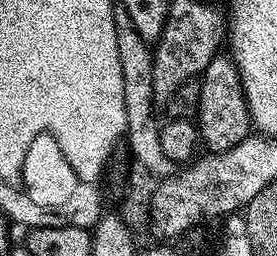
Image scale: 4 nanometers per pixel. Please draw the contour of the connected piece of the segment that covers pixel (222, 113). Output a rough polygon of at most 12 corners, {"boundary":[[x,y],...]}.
{"boundary":[[229,55],[200,77],[198,135],[211,153],[251,135],[238,67]]}

